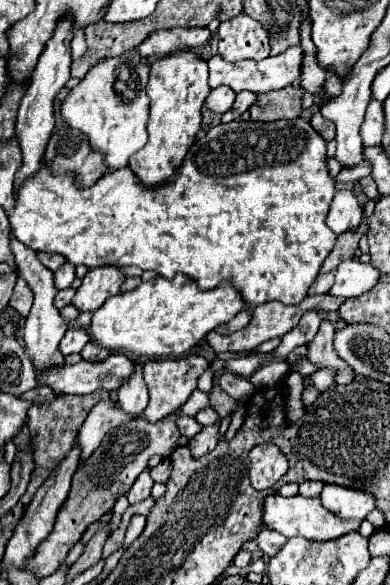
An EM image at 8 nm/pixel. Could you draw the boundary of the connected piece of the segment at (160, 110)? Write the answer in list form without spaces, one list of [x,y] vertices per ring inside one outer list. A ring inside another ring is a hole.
[[[176,51],[174,55],[160,57],[150,65],[150,81],[146,87],[150,97],[150,121],[148,121],[148,143],[132,155],[128,167],[146,185],[166,183],[170,175],[180,167],[186,151],[194,143],[200,129],[200,109],[204,105],[208,87],[208,63],[192,51]]]

